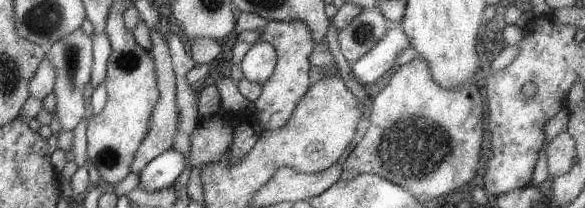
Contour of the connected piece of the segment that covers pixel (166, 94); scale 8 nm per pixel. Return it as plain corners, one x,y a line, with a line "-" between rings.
160,16
159,25
155,26
155,29
149,30
149,37
151,40
151,48
148,49
152,62
155,68
156,86
159,92
158,100
152,109
149,116
149,123
147,126
147,133
144,138
139,142
136,149
133,161
130,163
129,172
139,173
148,162
150,162
155,156
158,156
161,152
164,152
167,148
171,148
173,145
173,138
176,134
177,116
179,110
175,101
175,76
173,73
173,66
170,60
169,48
166,39
163,35
166,35
169,31
170,25
166,20

